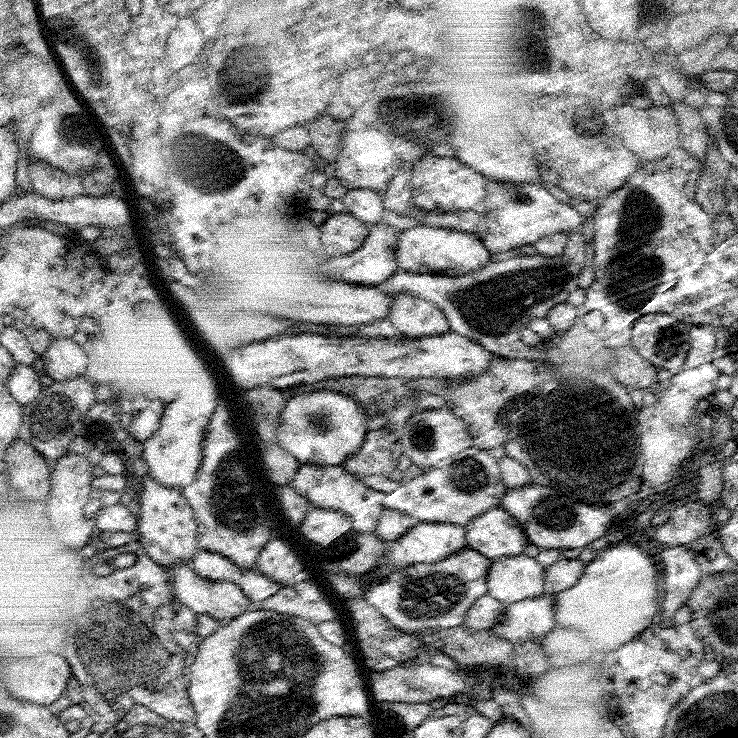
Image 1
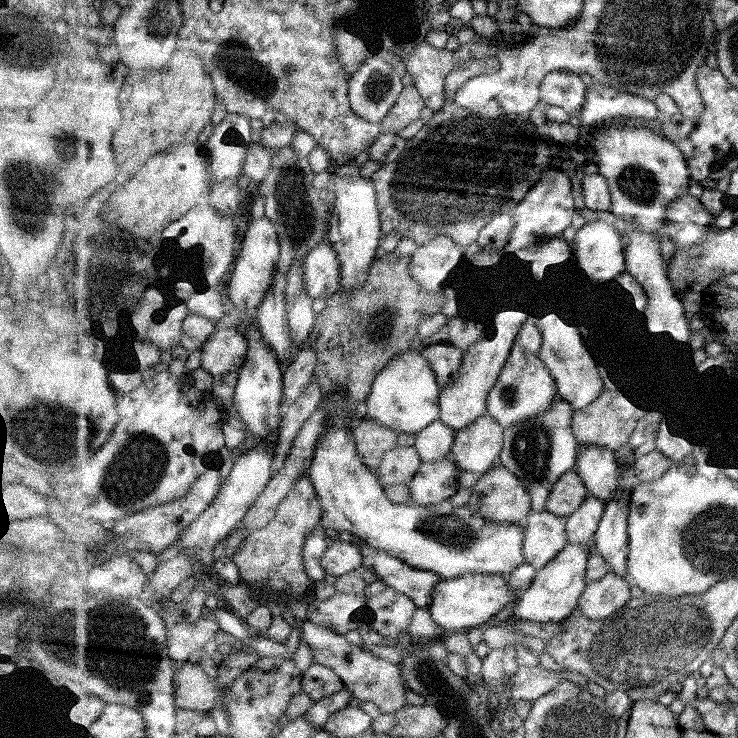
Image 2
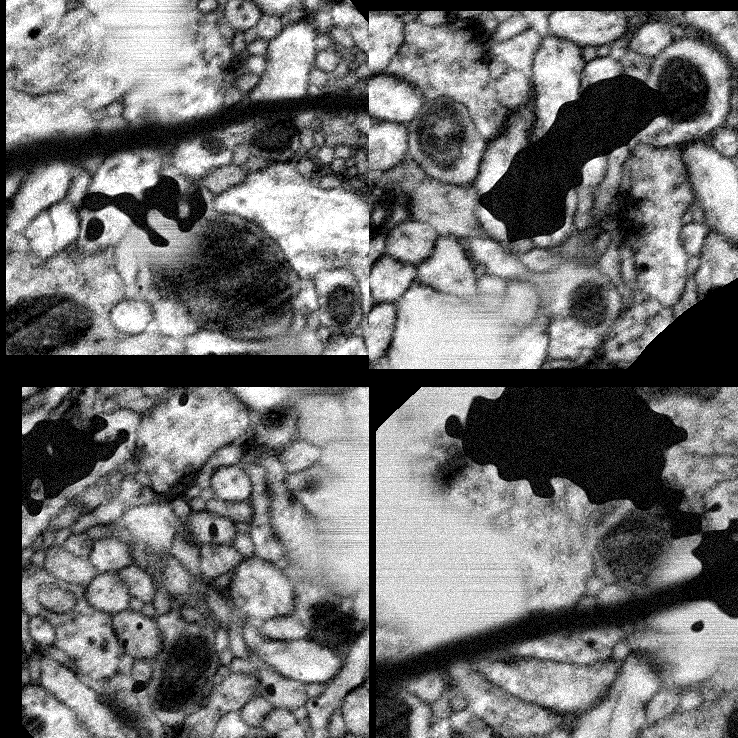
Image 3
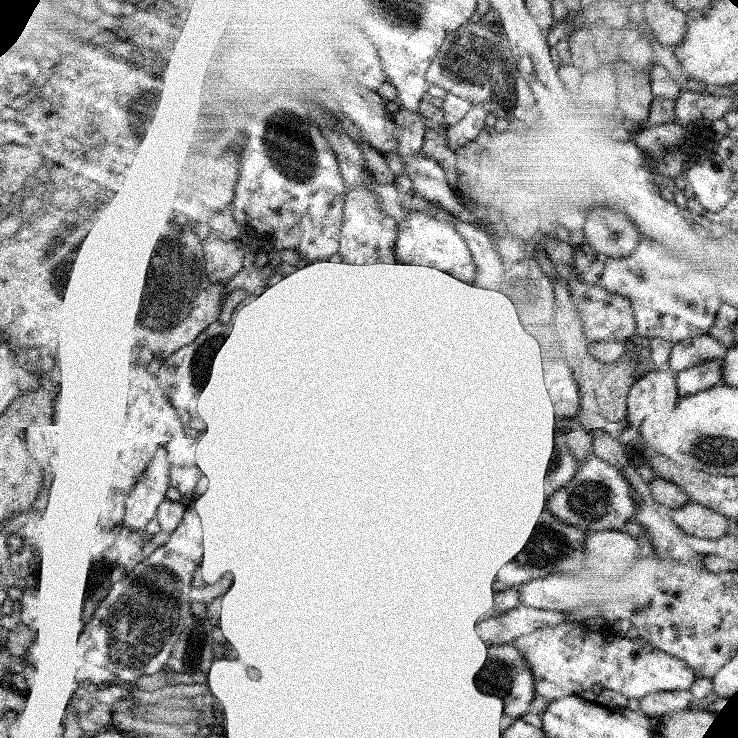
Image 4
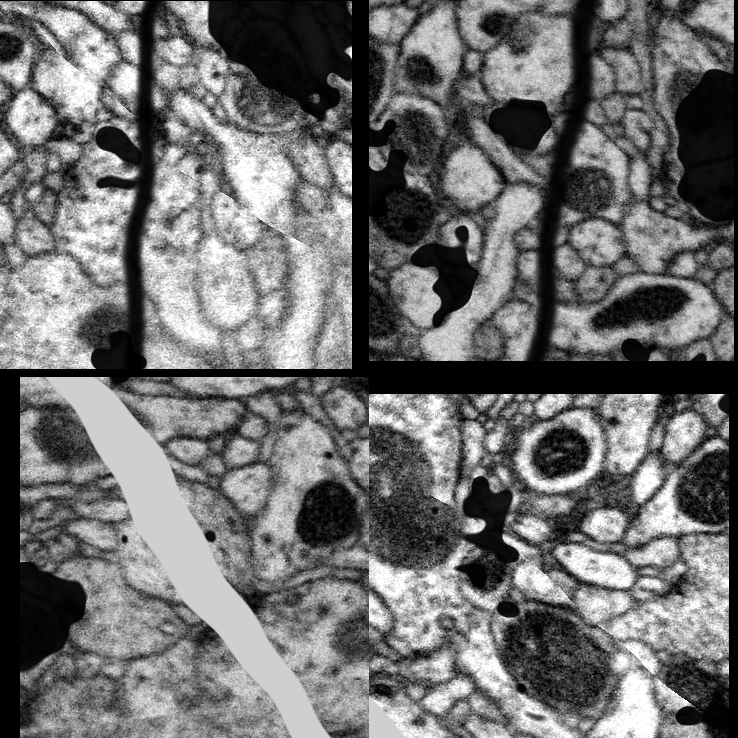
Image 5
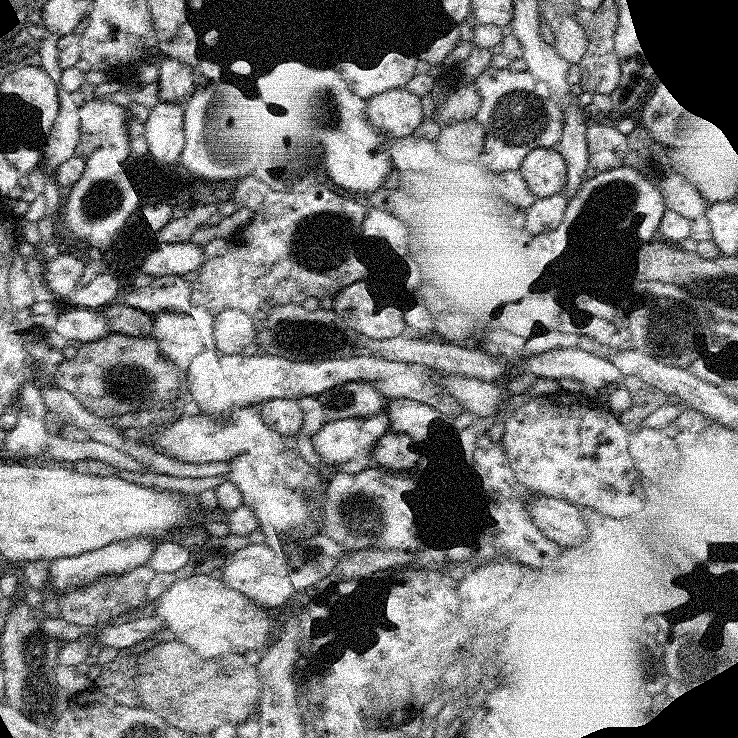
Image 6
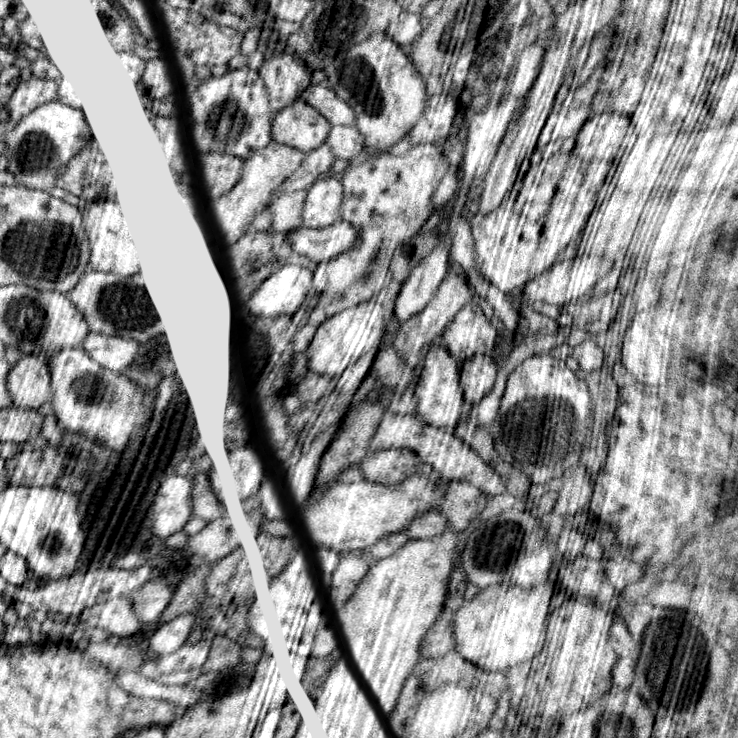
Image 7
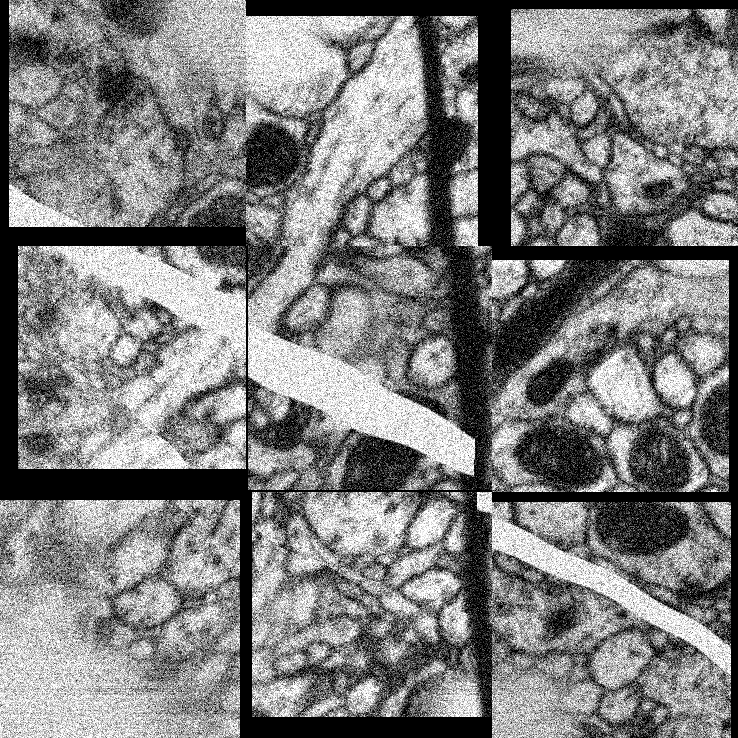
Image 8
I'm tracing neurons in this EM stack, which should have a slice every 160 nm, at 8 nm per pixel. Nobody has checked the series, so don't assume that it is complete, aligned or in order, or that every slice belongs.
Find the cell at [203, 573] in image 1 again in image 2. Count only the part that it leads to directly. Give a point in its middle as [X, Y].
[546, 534]

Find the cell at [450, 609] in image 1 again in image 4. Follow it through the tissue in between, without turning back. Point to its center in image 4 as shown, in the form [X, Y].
[610, 554]

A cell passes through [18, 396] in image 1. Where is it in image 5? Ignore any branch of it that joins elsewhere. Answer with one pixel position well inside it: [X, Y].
[665, 306]

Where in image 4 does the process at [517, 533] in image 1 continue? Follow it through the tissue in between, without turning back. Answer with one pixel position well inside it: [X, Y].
[541, 545]

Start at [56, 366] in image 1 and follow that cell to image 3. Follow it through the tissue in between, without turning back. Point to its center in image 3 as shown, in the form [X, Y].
[111, 556]

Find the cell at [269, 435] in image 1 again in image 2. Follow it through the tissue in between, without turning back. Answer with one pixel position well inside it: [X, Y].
[374, 440]

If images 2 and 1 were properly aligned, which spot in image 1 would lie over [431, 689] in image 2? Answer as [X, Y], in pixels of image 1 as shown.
[61, 458]

